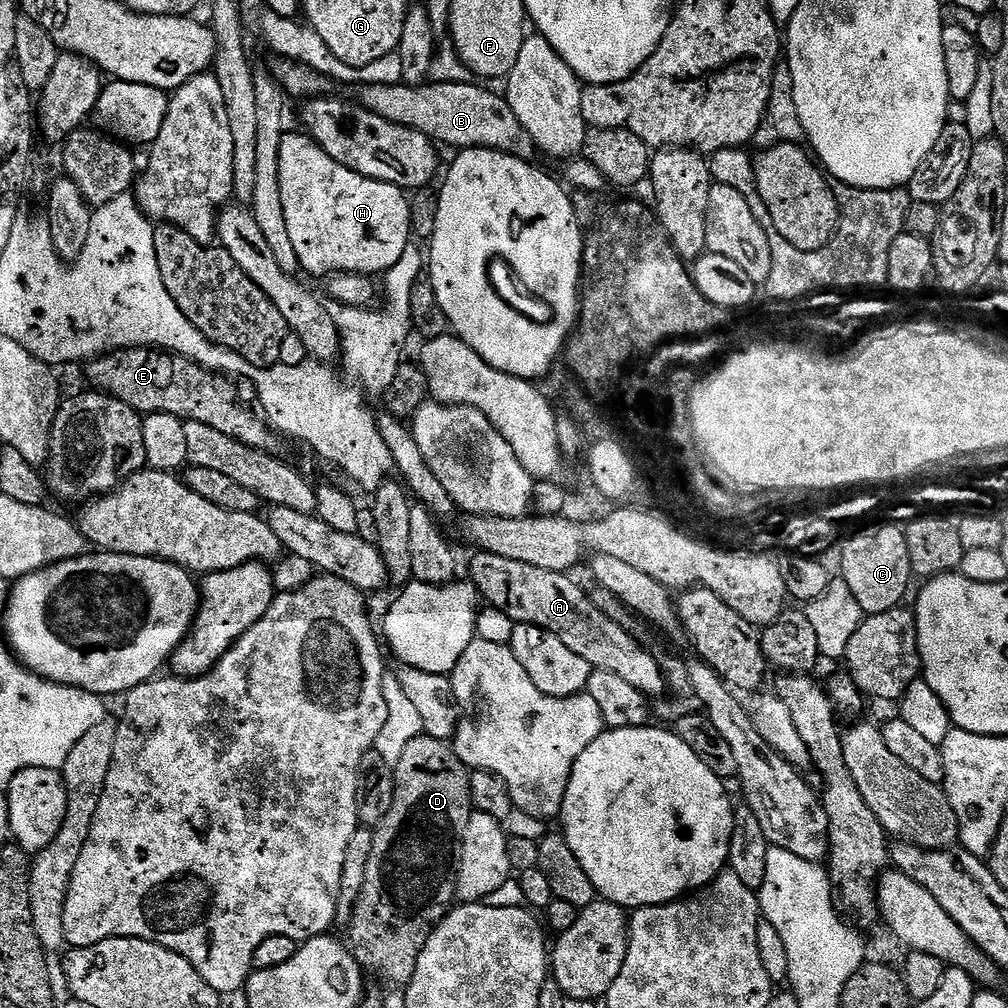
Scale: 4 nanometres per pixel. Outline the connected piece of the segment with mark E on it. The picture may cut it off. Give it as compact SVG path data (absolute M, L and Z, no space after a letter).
M117 348L87 361L88 380L93 389L121 400L144 416L174 414L182 421L202 422L226 438L234 438L246 446L267 452L269 456L283 457L285 441L270 427L263 415L251 412L236 397L231 379L209 372L193 360L175 352L158 348Z

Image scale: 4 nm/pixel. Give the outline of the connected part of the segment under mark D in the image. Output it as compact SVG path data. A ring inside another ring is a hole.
M421 734L414 738L406 746L402 758L394 767L394 798L390 806L390 814L386 814L382 818L382 822L375 825L372 833L374 846L370 850L370 862L366 862L366 882L362 882L362 894L358 894L358 902L352 907L352 920L346 925L347 947L365 973L371 974L373 972L374 975L381 976L382 979L389 980L392 984L400 984L400 986L406 986L414 978L418 958L422 954L430 934L444 921L444 917L448 915L456 900L456 875L460 869L460 835L466 830L466 822L472 817L473 811L472 799L470 798L470 770L457 758L451 743L446 740L435 740L427 734Z

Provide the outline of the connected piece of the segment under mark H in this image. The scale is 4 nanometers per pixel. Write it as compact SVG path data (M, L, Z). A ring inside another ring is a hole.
M285 134L282 138L282 150L278 154L278 182L282 182L282 211L286 214L286 226L290 233L290 243L294 246L294 254L298 254L298 262L301 269L305 273L308 271L312 276L331 278L338 272L353 272L359 276L369 278L376 278L376 275L379 277L381 274L390 271L391 267L398 262L398 258L402 257L402 252L406 250L413 239L412 227L410 226L409 197L406 195L405 189L393 184L387 184L381 180L371 180L346 166L336 164L334 158L330 158L330 154L326 154L326 150L322 150L322 146L318 146L312 141L312 137L307 134L301 134L301 136Z

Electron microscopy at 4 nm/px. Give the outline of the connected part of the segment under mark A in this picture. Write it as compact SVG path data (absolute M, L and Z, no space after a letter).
M477 551L476 557L468 564L467 579L476 587L477 593L484 596L489 605L505 612L515 624L533 624L550 634L554 638L562 638L562 642L578 658L582 658L593 670L616 674L622 681L634 686L635 690L641 692L646 698L660 698L666 692L666 677L661 663L655 660L650 653L646 652L627 631L625 625L611 620L598 606L594 606L591 595L583 592L571 579L571 575L554 570L538 570L538 566L526 566L526 562L514 562L510 558L498 558L498 554Z

